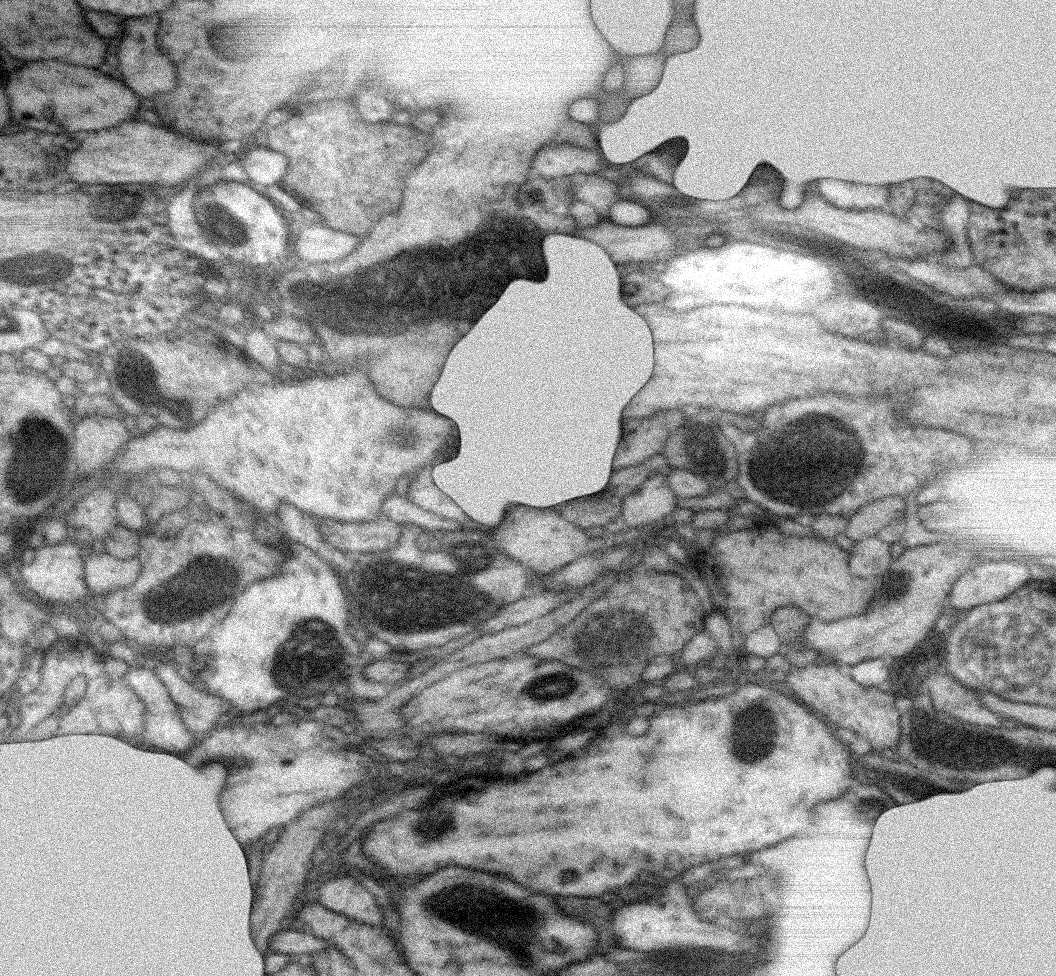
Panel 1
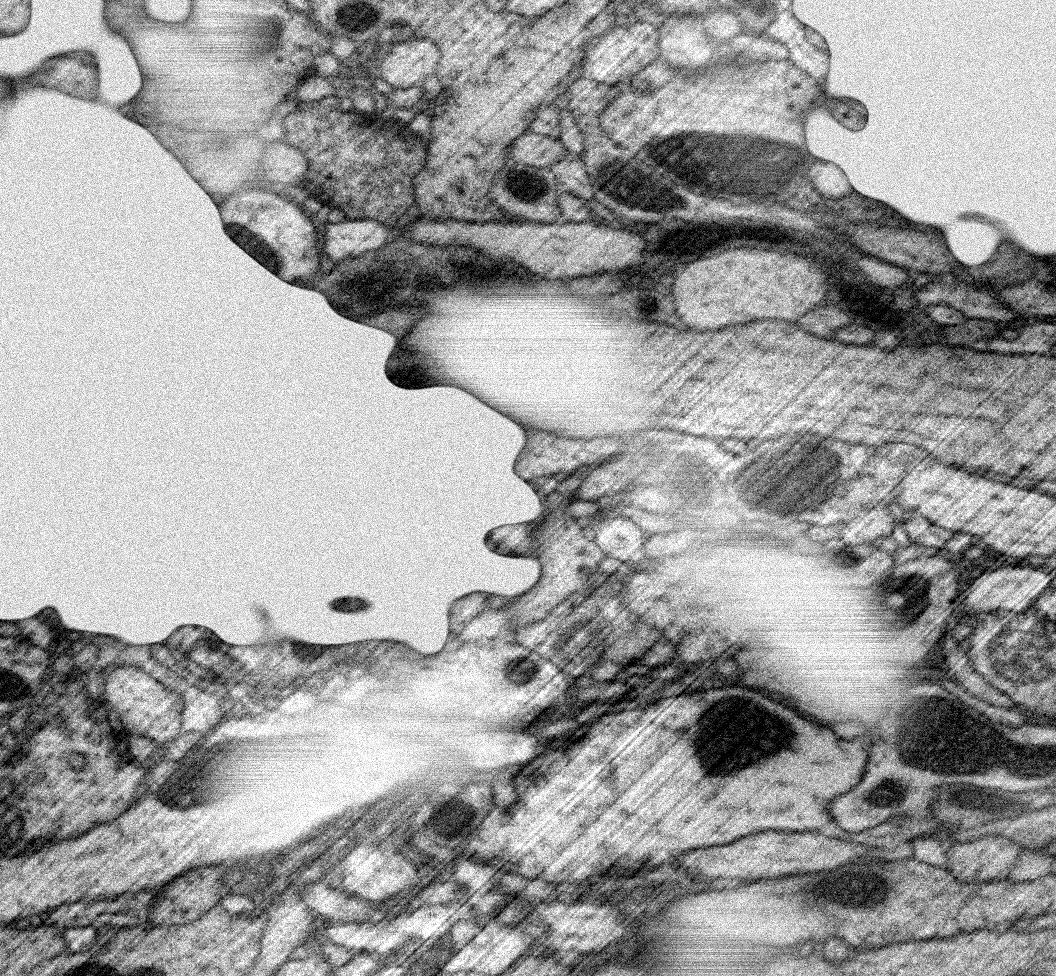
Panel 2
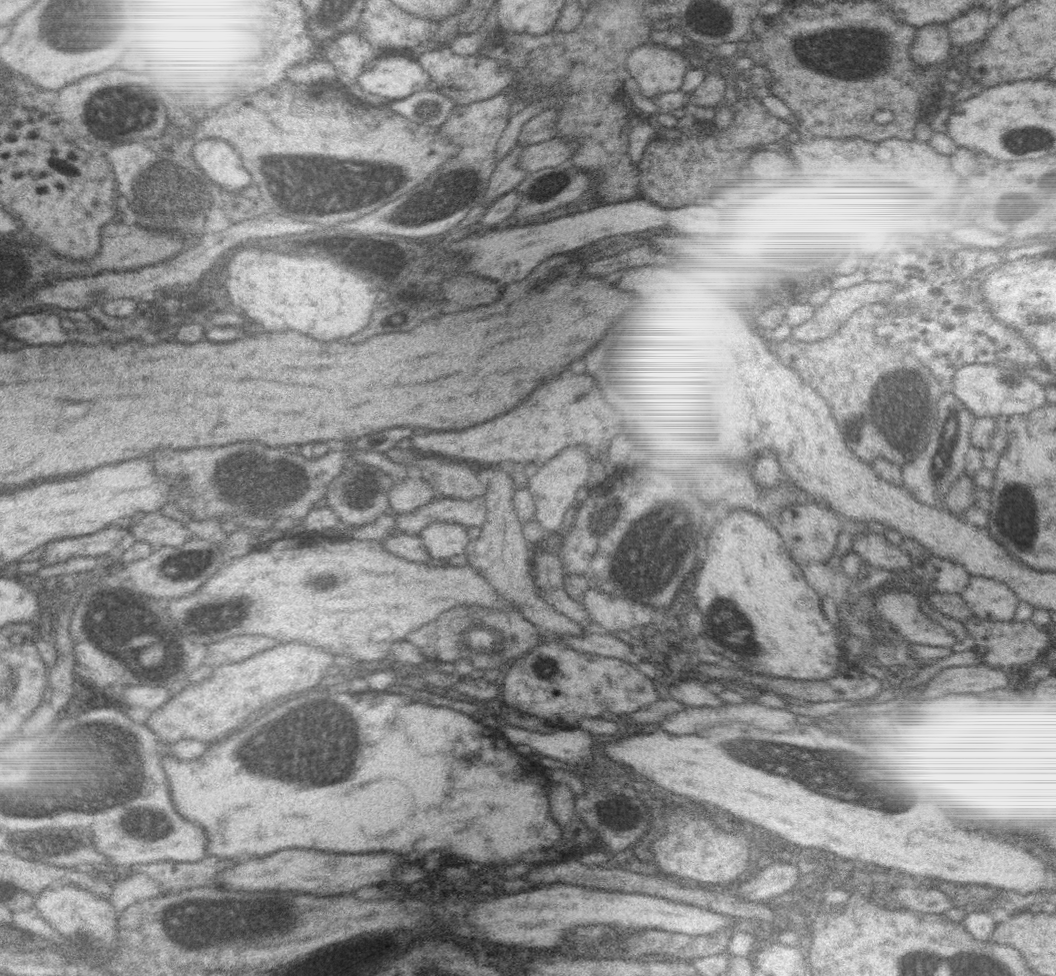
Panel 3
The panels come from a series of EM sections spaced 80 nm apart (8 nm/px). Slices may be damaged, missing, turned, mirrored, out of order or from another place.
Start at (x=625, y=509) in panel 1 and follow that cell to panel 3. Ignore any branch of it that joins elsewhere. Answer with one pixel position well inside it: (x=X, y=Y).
(x=441, y=539)

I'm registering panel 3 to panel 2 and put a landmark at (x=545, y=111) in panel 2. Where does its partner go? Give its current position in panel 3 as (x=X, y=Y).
(x=524, y=126)

